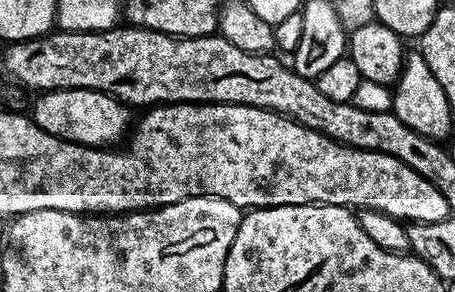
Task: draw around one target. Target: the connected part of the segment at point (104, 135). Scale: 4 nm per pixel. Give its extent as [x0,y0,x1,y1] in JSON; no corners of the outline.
[32,89,132,147]

